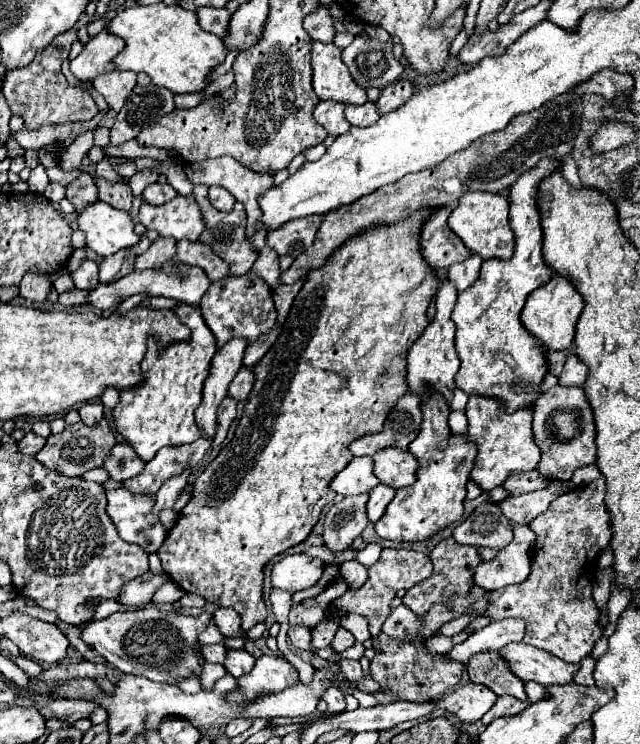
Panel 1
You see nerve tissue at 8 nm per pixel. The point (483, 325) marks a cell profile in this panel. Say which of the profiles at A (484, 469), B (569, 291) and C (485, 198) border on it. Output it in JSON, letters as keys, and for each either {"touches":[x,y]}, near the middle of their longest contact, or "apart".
{"A":{"touches":[501,401]},"B":{"touches":[521,310]},"C":{"touches":[513,233]}}

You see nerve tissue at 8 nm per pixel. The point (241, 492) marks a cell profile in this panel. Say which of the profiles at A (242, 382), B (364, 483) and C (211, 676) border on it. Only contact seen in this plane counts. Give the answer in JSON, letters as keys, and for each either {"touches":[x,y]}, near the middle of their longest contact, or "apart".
{"A":{"touches":[253,383]},"B":{"touches":[335,475]},"C":"apart"}

